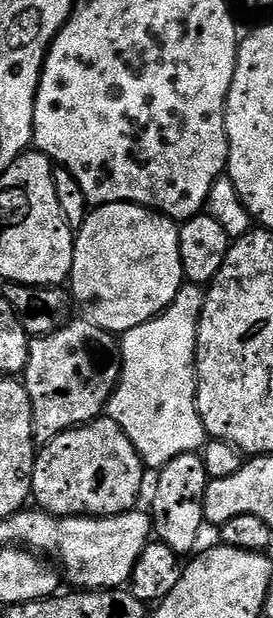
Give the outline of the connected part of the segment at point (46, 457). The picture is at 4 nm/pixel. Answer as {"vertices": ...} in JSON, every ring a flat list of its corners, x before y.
{"vertices":[[103,416,87,422,85,426,66,430,37,451,32,476,32,498,45,513,59,518,112,518,115,514,123,514,139,505,138,497,142,494,142,481,146,477,148,471,143,466,142,458,136,452,132,440,124,436,120,424]]}

